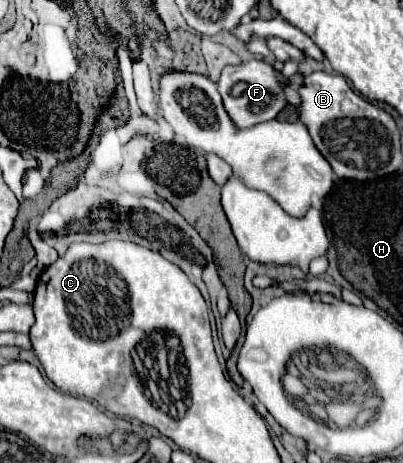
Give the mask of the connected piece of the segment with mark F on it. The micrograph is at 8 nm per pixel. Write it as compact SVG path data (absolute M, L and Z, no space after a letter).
M254 60L254 70L252 70L252 62L244 62L238 66L226 66L218 82L218 92L222 94L224 108L234 120L234 124L238 128L250 128L258 122L276 118L288 106L284 86L294 86L294 88L304 86L304 74L296 72L292 76L284 76L282 72L274 70L272 64L264 60Z

